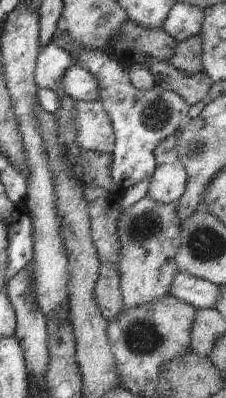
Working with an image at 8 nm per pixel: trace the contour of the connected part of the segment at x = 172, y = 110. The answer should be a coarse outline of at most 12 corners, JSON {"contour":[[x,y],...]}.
{"contour":[[81,49],[115,138],[110,192],[150,180],[154,149],[191,106],[129,79],[121,57]]}

